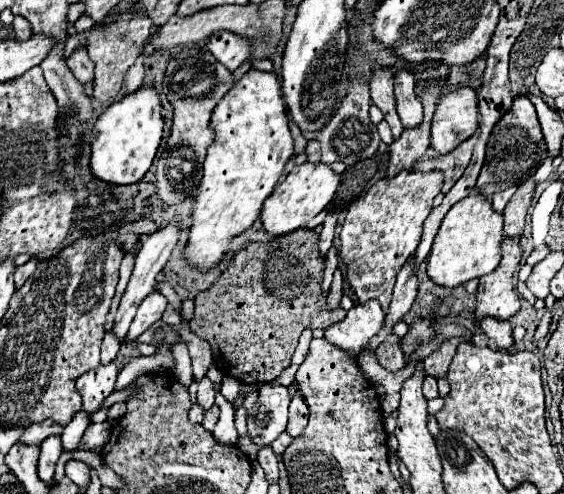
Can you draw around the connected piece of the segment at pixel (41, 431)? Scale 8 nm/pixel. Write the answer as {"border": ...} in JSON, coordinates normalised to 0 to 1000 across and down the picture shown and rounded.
{"border":[[[76,852],[76,856],[59,856],[59,860],[51,860],[51,864],[37,877],[34,893],[37,893],[37,897],[48,897],[48,901],[73,901],[76,889],[83,889],[83,885],[90,885],[90,881],[108,881],[108,877],[112,877],[112,864],[108,864],[108,860],[90,856],[90,852]]]}

